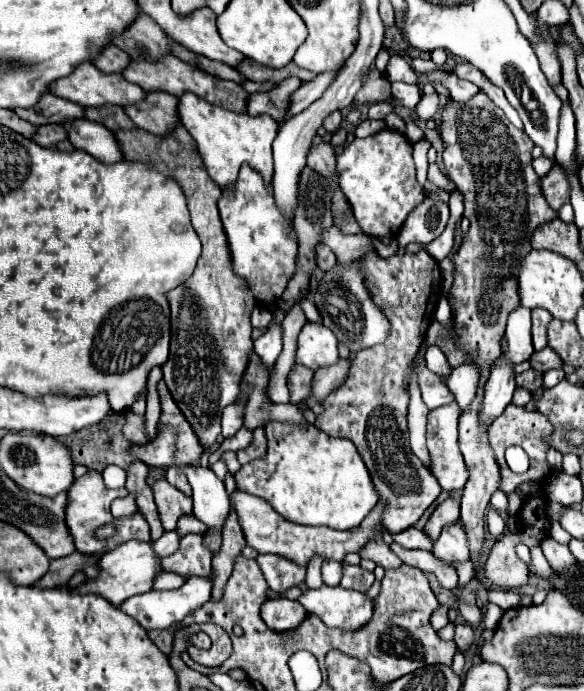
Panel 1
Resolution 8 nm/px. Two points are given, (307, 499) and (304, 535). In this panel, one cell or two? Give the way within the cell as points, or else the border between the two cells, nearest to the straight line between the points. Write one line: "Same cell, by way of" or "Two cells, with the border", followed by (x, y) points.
Two cells, with the border (253, 494), (258, 498), (263, 498), (288, 522), (301, 524), (302, 526), (325, 526), (336, 530), (348, 531), (352, 528), (360, 527), (360, 524)

